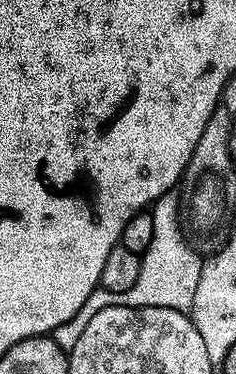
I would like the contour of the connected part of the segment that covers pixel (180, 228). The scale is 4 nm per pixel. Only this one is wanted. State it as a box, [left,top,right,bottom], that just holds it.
[51,193,204,351]

